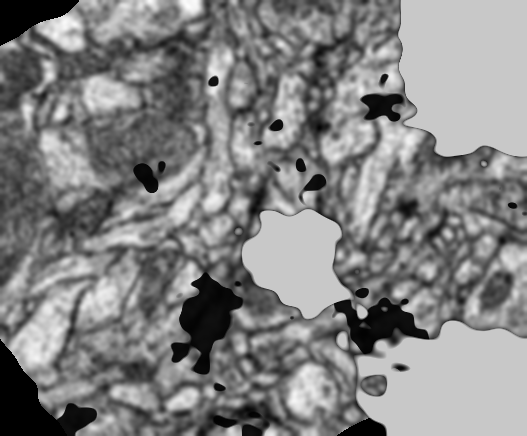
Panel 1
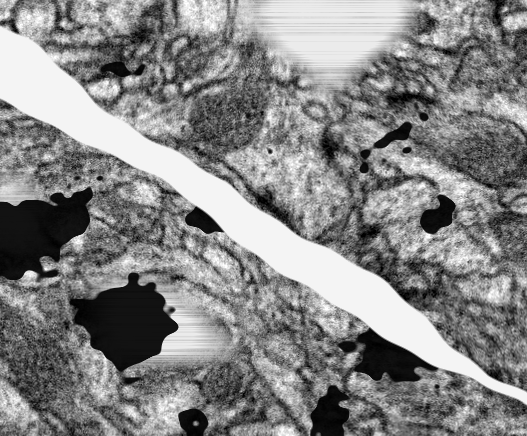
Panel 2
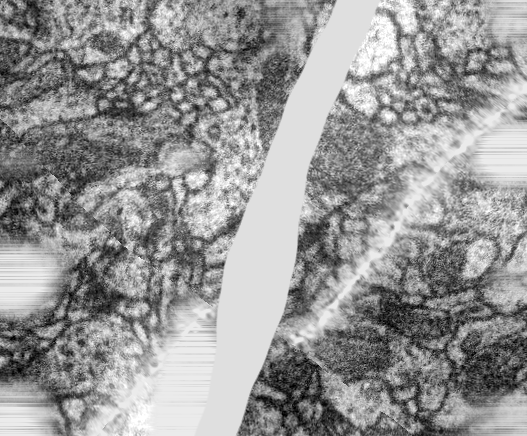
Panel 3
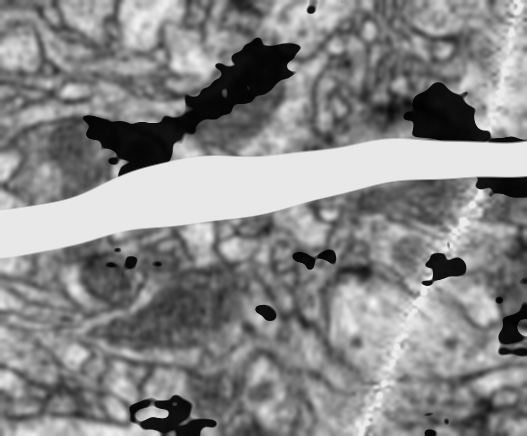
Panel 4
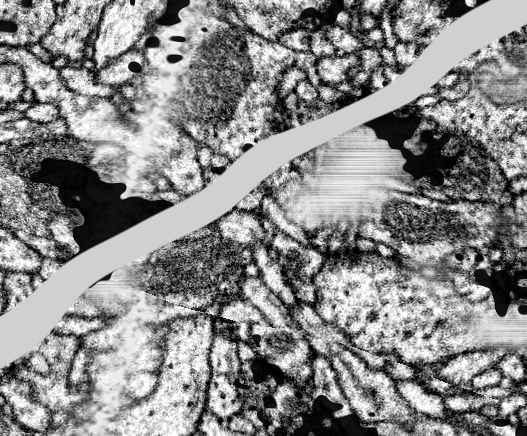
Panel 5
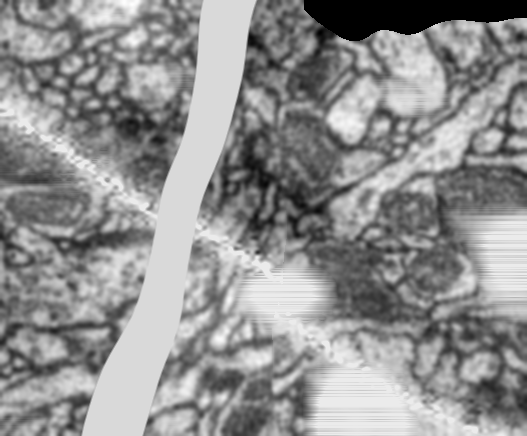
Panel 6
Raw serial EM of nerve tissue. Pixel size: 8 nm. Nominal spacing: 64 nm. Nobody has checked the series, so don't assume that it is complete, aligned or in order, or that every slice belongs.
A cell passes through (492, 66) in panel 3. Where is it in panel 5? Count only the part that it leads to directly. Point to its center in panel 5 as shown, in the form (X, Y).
(82, 80)

